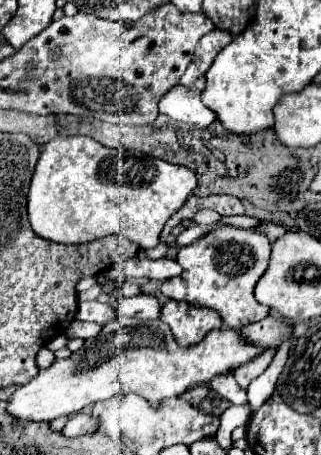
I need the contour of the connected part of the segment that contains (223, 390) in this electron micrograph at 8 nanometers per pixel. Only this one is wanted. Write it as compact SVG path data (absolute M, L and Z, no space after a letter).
M226 373L224 377L214 377L214 381L210 381L210 387L216 395L220 395L222 399L228 399L230 403L236 403L236 405L246 405L248 399L246 399L246 391L242 391L232 373Z

